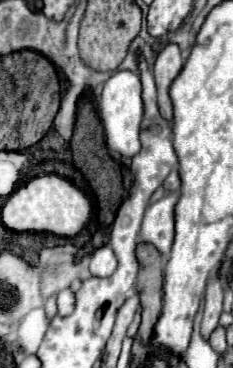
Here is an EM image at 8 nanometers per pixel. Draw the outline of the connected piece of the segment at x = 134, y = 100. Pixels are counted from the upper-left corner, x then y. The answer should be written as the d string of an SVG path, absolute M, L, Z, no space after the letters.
M116 70L104 84L100 96L100 118L104 124L106 144L122 156L132 158L140 152L140 122L142 122L142 98L140 98L140 78L130 70Z

